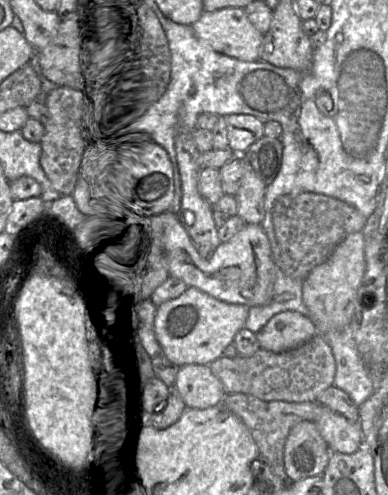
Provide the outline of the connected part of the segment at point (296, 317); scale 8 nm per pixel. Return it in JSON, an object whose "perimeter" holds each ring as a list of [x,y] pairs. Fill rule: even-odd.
{"perimeter":[[[296,311],[274,315],[256,333],[260,348],[275,353],[294,349],[316,335],[316,327],[308,316]]]}

